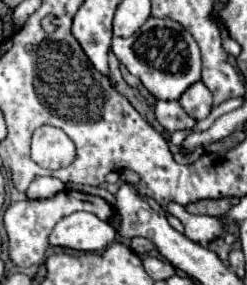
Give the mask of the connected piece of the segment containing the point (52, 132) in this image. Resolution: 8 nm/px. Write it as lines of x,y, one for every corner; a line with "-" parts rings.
40,126
32,136
32,160
42,168
62,168
74,160
74,142
52,126

